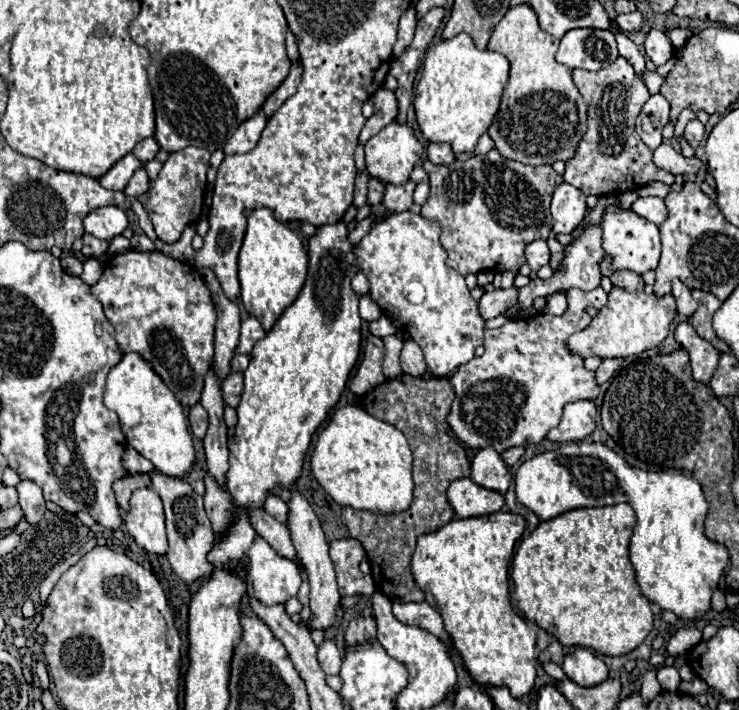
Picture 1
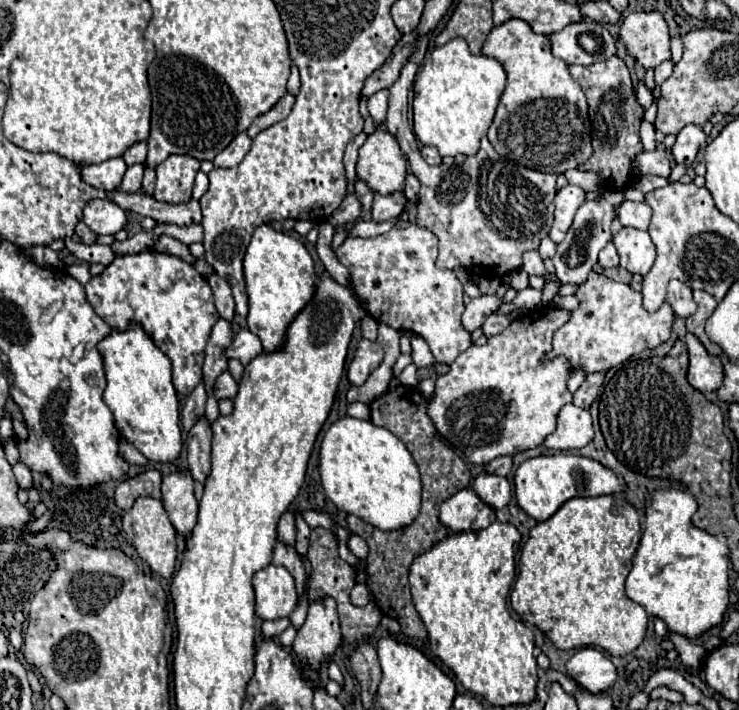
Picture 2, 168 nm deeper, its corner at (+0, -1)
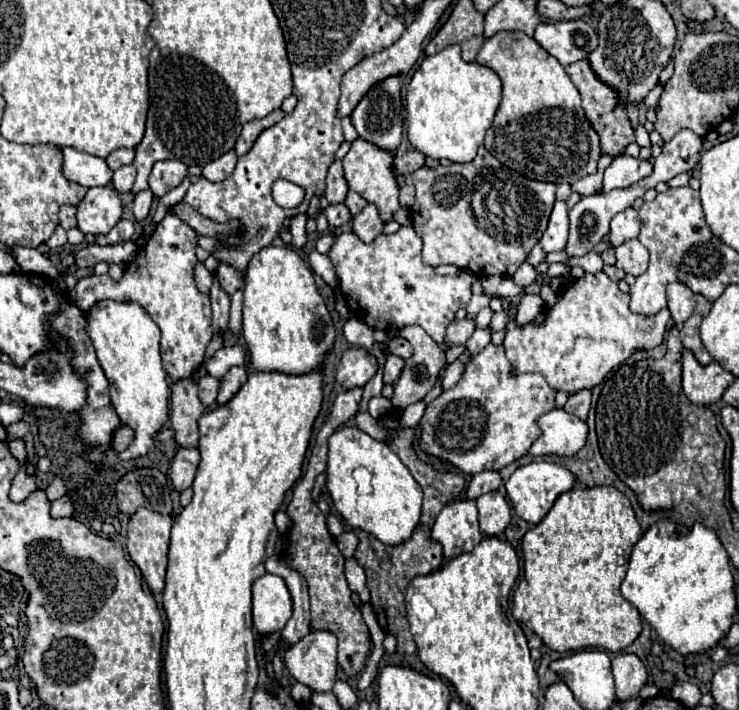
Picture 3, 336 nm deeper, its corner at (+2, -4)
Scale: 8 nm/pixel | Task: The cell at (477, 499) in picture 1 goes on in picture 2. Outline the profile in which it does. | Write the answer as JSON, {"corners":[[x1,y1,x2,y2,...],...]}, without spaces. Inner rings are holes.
{"corners":[[462,489,440,505,440,521,458,533,458,529,486,529,496,521,496,513,472,489]]}

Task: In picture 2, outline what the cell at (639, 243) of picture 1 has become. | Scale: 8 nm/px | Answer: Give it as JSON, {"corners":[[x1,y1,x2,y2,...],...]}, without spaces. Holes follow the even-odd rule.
{"corners":[[624,227,618,235,614,235,612,243,620,255,620,267,628,269,630,273,646,275,656,259,656,249,646,231]]}

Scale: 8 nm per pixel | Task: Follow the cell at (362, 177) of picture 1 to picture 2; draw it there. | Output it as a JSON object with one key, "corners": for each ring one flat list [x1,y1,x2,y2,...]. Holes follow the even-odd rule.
{"corners":[[354,193,346,195,344,201,342,201,342,205,328,217,328,223,332,223,334,227,342,227,342,225,346,225,350,221,356,221,356,217,360,215,360,211,362,211,362,205,356,199,356,195]]}

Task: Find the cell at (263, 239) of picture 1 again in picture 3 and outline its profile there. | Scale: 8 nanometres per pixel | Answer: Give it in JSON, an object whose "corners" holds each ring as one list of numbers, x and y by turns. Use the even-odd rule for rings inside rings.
{"corners":[[266,246,252,256,246,276,244,276,244,324,242,336,250,350,250,364,254,370,262,372,286,372,304,374,322,366,328,350,334,344,334,328,330,324,330,314,326,304,316,290,314,274,310,266,300,258,292,246]]}

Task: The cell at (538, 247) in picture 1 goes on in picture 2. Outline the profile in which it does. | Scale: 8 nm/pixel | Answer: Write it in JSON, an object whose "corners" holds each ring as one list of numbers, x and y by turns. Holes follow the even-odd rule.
{"corners":[[526,251,524,253,524,265,522,265,522,269,528,275,538,275,538,277,546,275,546,269,544,269,544,263,542,263,538,251]]}

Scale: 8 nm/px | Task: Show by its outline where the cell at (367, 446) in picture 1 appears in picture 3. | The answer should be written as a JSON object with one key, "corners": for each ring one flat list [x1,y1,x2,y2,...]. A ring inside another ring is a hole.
{"corners":[[344,426,328,438,326,488,334,508,352,528,366,530,384,544,408,540,420,520,422,488,410,470,386,442,368,436,356,426]]}

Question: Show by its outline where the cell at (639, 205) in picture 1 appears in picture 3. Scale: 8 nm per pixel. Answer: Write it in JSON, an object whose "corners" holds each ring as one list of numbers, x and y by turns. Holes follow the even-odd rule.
{"corners":[[626,208,624,212,616,214,610,222,610,232,604,240,608,240,612,246,622,244,624,240,638,238,640,234,640,216,634,208]]}

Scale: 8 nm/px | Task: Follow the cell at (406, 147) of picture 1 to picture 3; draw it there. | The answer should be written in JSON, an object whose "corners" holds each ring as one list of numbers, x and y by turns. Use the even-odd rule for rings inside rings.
{"corners":[[354,140,348,154,342,158,344,164,344,176,348,182,348,188,358,192,366,202,374,202,380,208,380,216,384,216,384,220,392,220,392,212,396,212,400,208,398,204,398,180,396,180,396,172,394,172,394,158,388,150,378,148,376,144,368,142,368,140]]}

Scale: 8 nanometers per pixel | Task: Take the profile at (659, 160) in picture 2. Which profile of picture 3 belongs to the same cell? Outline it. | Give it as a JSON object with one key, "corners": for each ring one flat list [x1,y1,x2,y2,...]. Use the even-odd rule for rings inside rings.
{"corners":[[616,156,614,162,604,172,602,192,610,192,614,188,628,188,630,184,652,174,652,164,648,160,632,158,632,156]]}

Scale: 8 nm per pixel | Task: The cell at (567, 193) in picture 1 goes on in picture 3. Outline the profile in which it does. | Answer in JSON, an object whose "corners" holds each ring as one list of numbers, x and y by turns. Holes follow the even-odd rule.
{"corners":[[556,200,554,210,550,214,548,228,540,238,540,244,544,252,560,252,564,250,566,240,568,240,568,208,566,208,566,202]]}

